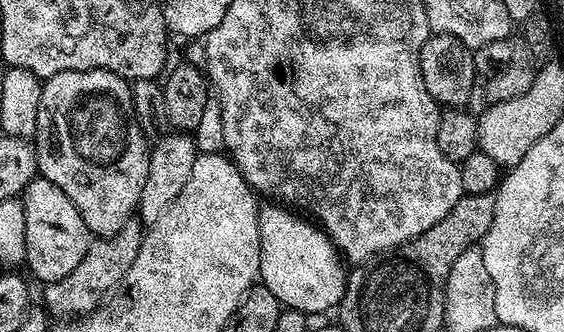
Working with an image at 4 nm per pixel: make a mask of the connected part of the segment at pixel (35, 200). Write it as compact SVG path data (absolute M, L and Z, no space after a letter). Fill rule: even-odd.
M37 175L24 187L22 199L26 214L26 268L40 279L41 285L57 284L86 258L86 250L94 239L92 231L82 222L78 206L42 175Z

